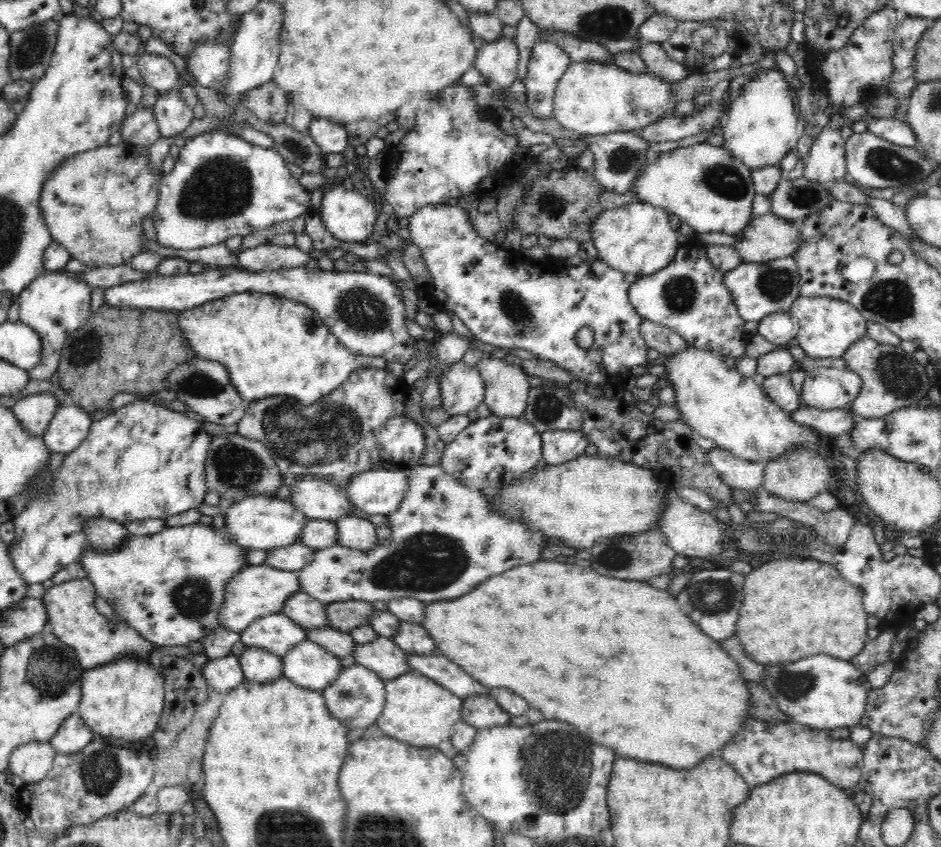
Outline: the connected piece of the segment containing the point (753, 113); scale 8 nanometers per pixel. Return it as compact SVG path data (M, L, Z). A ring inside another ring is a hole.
M777 68L765 70L744 84L739 96L730 104L722 124L725 141L722 147L751 169L779 165L800 142L798 120L795 96L788 79Z

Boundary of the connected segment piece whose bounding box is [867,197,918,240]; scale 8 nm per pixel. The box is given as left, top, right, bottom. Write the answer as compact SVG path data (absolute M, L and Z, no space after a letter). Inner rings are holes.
M874 197L869 198L867 205L874 210L876 217L884 225L902 233L906 240L916 240L918 238L918 234L914 233L912 227L908 225L905 207L897 206L891 200Z

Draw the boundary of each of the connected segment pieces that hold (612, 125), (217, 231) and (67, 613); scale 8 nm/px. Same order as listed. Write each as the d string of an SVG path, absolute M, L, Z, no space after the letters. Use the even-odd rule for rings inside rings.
M600 61L571 62L556 86L552 116L562 126L577 133L590 136L605 135L624 130L642 129L663 117L674 115L676 103L677 100L672 95L672 83L666 82L650 71L634 73L614 63Z
M218 129L188 138L174 168L162 173L158 181L159 199L152 212L157 242L174 250L200 249L224 243L232 236L243 238L282 220L304 215L310 209L310 192L290 175L286 163L275 148L252 145L238 135L227 135Z
M87 577L50 587L42 598L48 615L47 629L64 644L75 649L83 669L100 666L128 655L144 659L144 661L148 660L153 643L144 639L128 623L108 619L98 613L94 607L96 595L98 594L95 586Z

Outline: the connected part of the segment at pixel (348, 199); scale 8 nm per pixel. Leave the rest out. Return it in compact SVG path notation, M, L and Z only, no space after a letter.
M331 184L324 188L321 209L317 211L328 233L332 233L338 241L364 242L374 233L380 207L372 203L366 195L357 190L348 190L342 184Z

